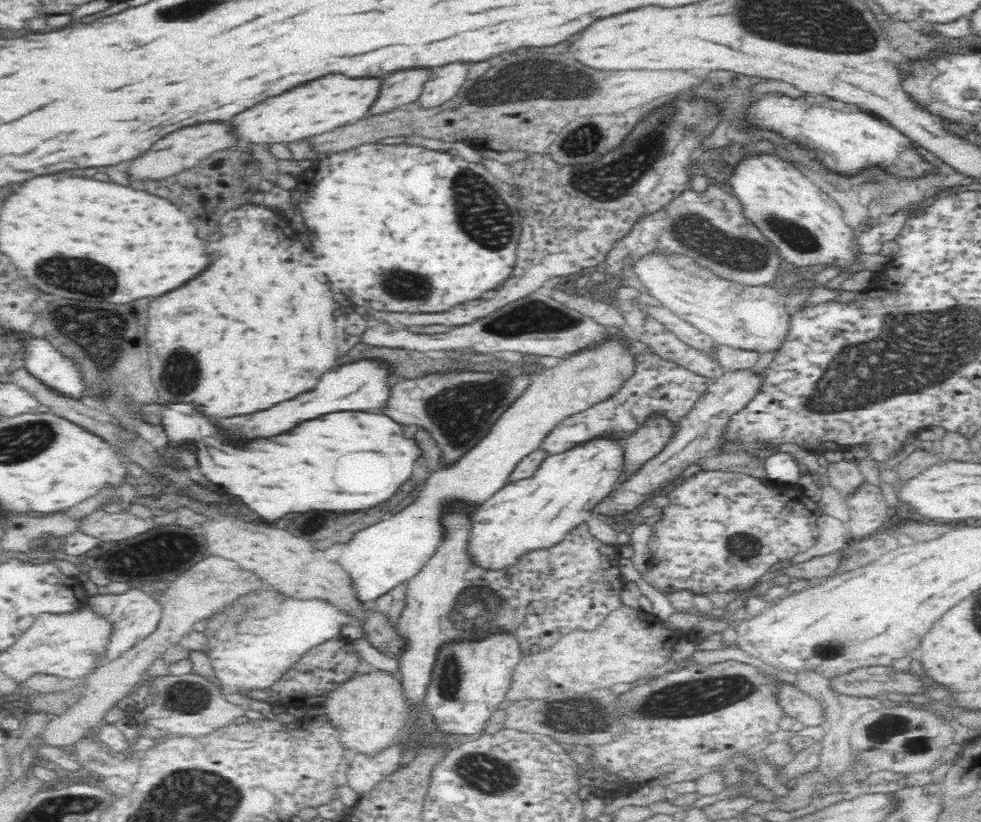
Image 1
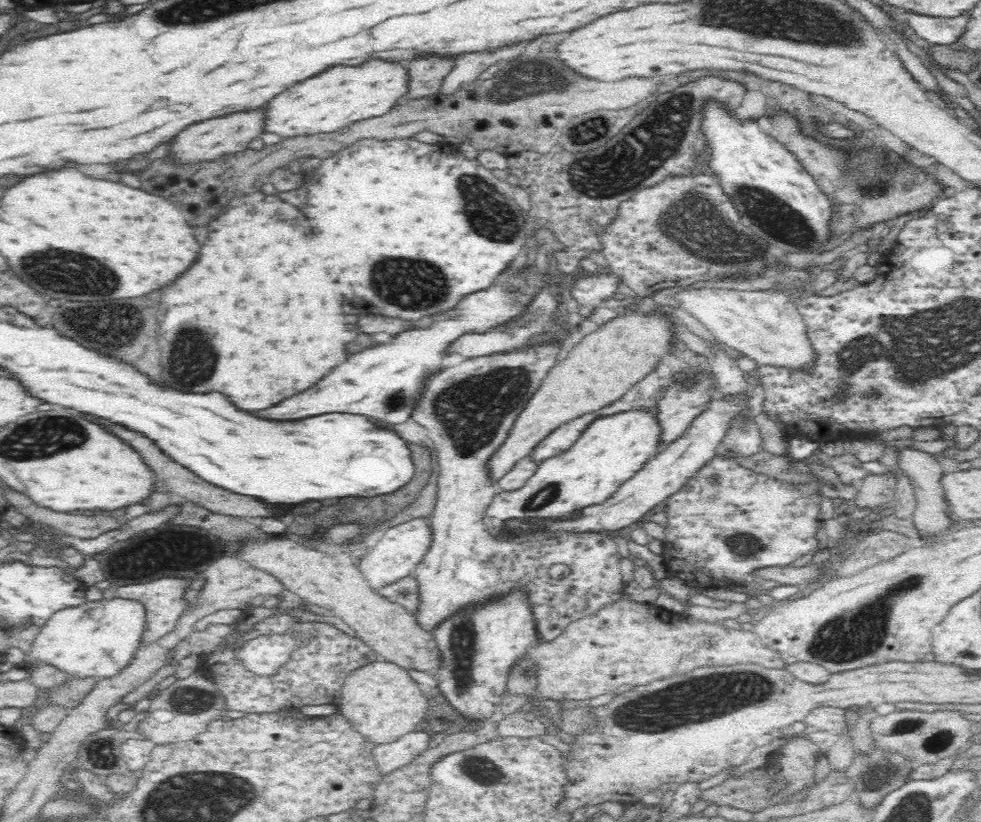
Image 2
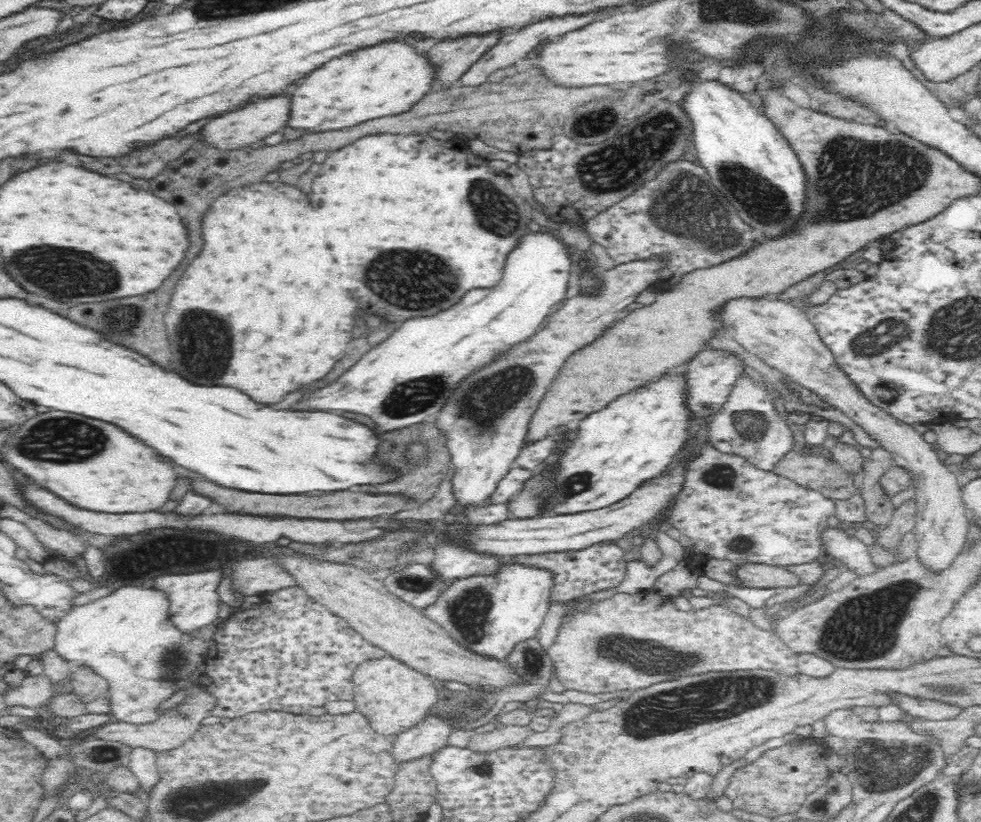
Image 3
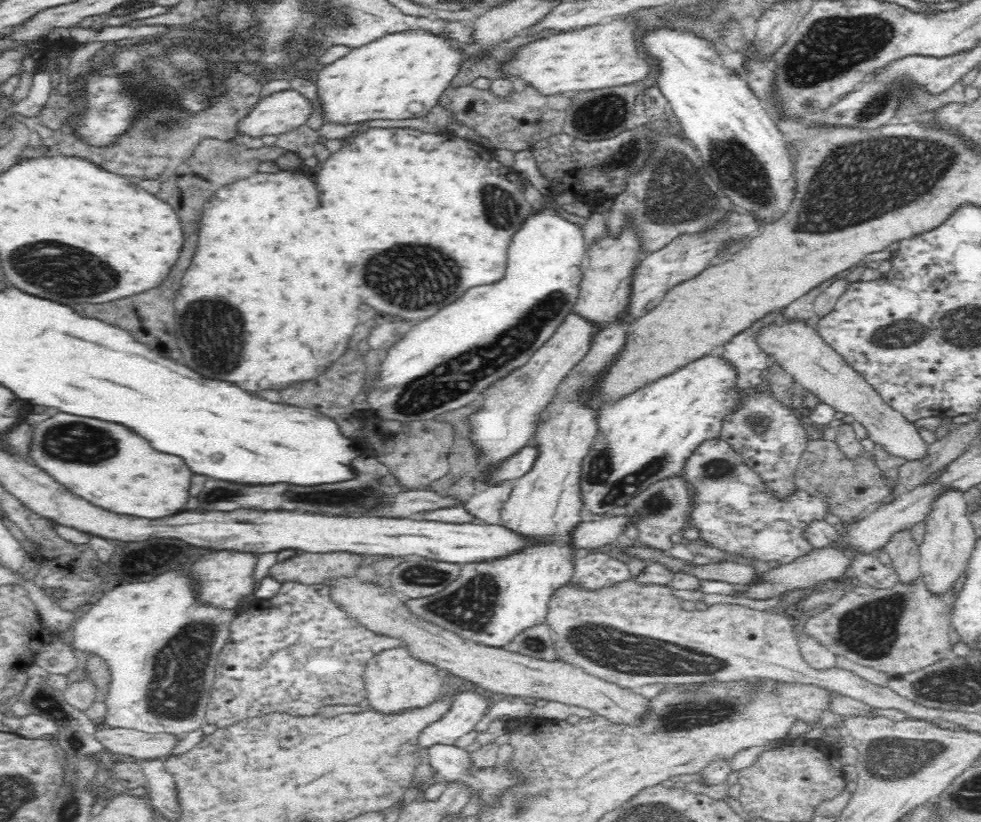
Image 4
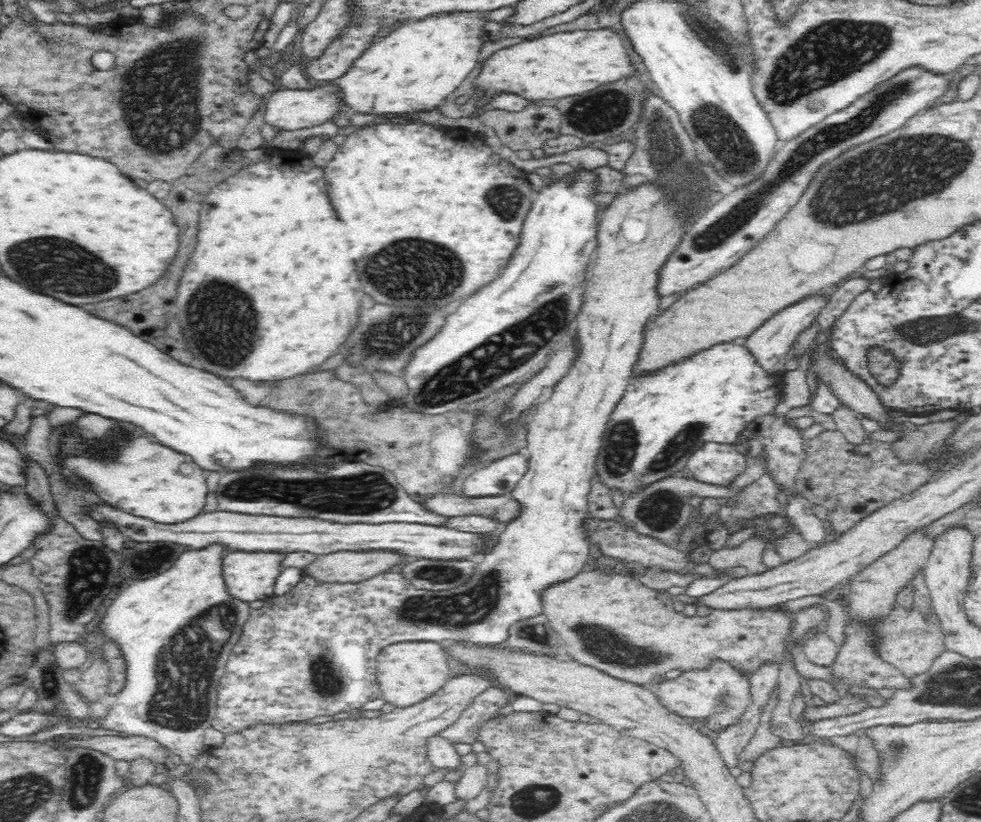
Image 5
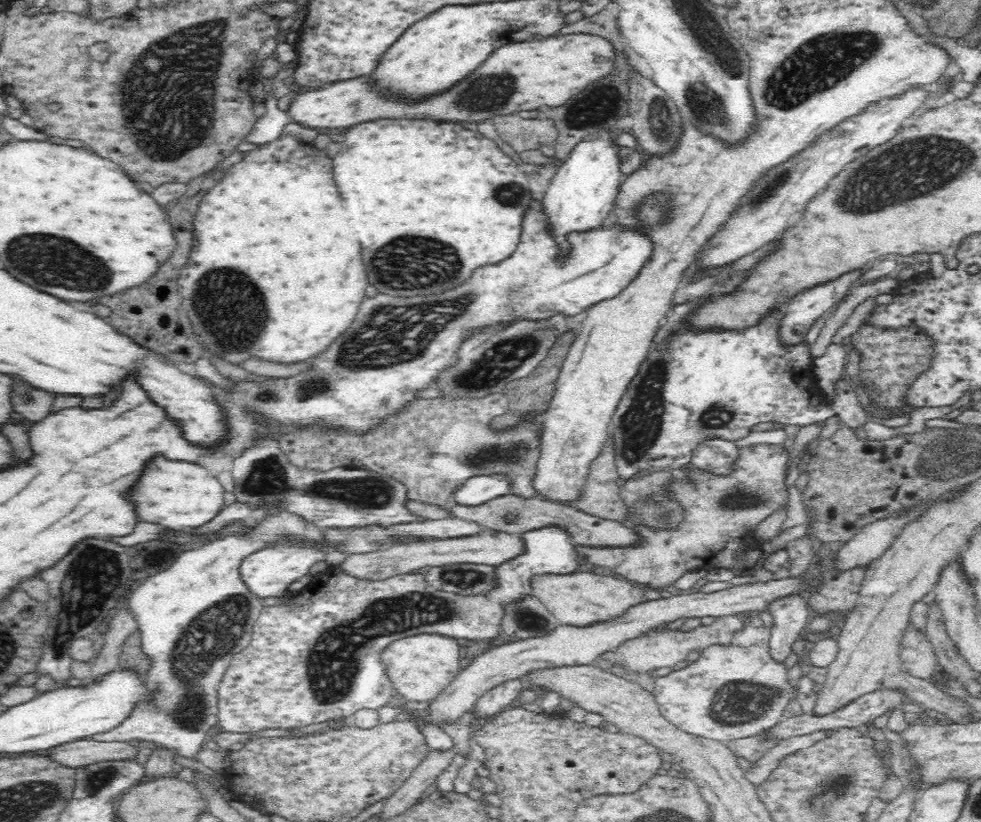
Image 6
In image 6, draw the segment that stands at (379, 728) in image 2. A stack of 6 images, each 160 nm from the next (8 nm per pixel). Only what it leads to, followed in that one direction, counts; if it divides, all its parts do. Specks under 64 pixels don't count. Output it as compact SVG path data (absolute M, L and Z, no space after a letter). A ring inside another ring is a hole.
M419 634L390 643L380 654L386 676L392 682L395 695L402 701L428 702L432 700L460 671L460 646L453 638Z

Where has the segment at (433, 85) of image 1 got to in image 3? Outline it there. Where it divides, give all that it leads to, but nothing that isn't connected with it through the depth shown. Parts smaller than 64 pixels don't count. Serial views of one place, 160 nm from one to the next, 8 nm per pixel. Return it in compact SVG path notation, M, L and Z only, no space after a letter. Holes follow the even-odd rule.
M568 16L562 20L544 20L532 26L526 26L514 34L502 34L500 40L486 50L486 54L481 54L471 65L470 68L460 76L457 86L478 86L487 82L488 75L491 75L495 70L504 69L507 66L513 65L517 60L528 56L538 44L542 44L544 40L550 40L552 36L562 36L566 32L572 32L584 24L588 24L590 20L594 20L594 16Z

